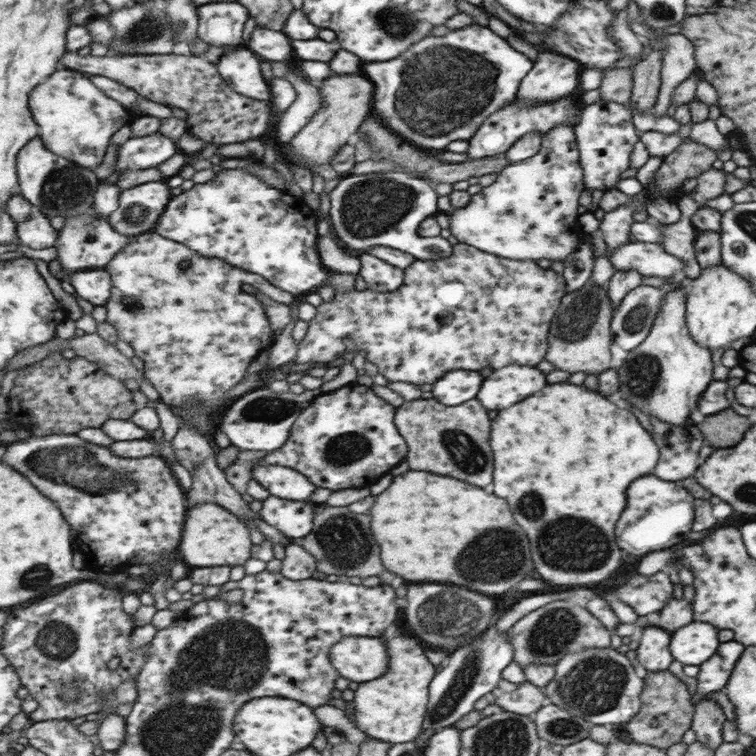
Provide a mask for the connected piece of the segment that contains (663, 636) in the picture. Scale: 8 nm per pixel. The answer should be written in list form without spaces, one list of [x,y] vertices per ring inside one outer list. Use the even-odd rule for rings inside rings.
[[[658,627],[644,628],[635,649],[635,661],[644,673],[659,672],[669,666],[674,658],[667,650],[667,642],[669,642],[667,632],[659,630]]]

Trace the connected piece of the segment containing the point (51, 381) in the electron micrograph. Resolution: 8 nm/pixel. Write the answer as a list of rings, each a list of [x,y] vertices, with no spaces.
[[[51,352],[44,360],[19,369],[14,380],[14,386],[7,398],[9,413],[8,421],[16,429],[22,427],[31,430],[33,436],[51,434],[77,434],[83,428],[102,428],[107,421],[130,420],[137,412],[134,393],[125,388],[122,380],[110,376],[97,364],[81,358],[78,355],[71,360],[63,358],[60,352]]]

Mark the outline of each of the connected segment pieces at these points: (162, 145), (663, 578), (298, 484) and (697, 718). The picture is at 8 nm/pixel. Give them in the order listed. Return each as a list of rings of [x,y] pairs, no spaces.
[[[160,133],[141,138],[131,136],[120,148],[117,161],[115,161],[115,166],[117,166],[115,172],[124,173],[127,170],[155,168],[180,152],[182,151],[176,140]]]
[[[666,571],[651,576],[633,576],[623,586],[615,590],[617,598],[625,603],[638,616],[659,612],[671,598],[671,582]]]
[[[257,465],[251,470],[251,476],[261,484],[271,496],[283,500],[307,500],[315,490],[314,484],[309,484],[306,475],[291,467],[279,465]]]
[[[706,696],[699,699],[694,705],[690,724],[696,741],[707,744],[714,751],[723,742],[721,736],[723,719],[725,719],[723,712],[714,700]]]

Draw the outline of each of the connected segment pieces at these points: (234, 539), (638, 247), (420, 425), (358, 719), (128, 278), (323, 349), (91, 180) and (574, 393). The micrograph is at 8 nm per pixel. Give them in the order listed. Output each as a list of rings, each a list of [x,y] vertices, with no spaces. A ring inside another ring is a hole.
[[[203,502],[190,507],[187,514],[187,534],[183,536],[181,554],[187,560],[188,566],[212,567],[212,566],[244,566],[253,556],[253,540],[249,534],[249,528],[229,512],[227,508],[214,502]]]
[[[633,240],[617,246],[607,259],[617,271],[635,270],[641,276],[657,276],[672,280],[685,277],[683,274],[685,263],[667,254],[659,243]]]
[[[433,397],[404,401],[395,414],[395,426],[406,441],[406,461],[409,470],[425,470],[487,486],[491,482],[493,458],[489,450],[489,416],[473,398],[463,406],[445,406]]]
[[[396,631],[388,637],[383,636],[383,641],[389,647],[389,668],[374,681],[358,683],[353,691],[353,722],[368,738],[402,746],[415,740],[421,732],[421,720],[427,715],[427,684],[433,680],[435,668],[431,666],[431,662],[427,662],[428,658],[423,656],[423,650],[413,638],[405,638]]]
[[[156,231],[131,237],[129,246],[125,246],[106,269],[112,278],[112,295],[105,304],[106,322],[116,329],[118,338],[128,342],[136,357],[143,361],[144,376],[156,388],[159,398],[172,405],[185,404],[195,398],[204,405],[209,415],[229,402],[229,392],[248,376],[249,364],[261,351],[267,350],[271,342],[265,306],[255,294],[245,292],[243,286],[249,284],[267,294],[267,300],[279,304],[289,305],[293,300],[291,294],[281,287],[271,286],[261,274],[247,272],[221,258],[201,256],[199,252]],[[185,260],[189,260],[189,270],[179,266]]]
[[[455,244],[453,246],[453,252],[451,252],[451,256],[447,256],[447,258],[441,258],[441,260],[433,260],[433,262],[421,262],[421,260],[415,260],[411,266],[407,266],[407,282],[403,282],[403,286],[399,289],[395,289],[391,292],[379,292],[369,289],[364,289],[361,291],[357,291],[356,289],[351,289],[349,291],[337,291],[335,295],[333,295],[333,299],[329,300],[329,302],[322,302],[320,305],[316,307],[316,313],[313,315],[313,318],[308,322],[306,333],[304,337],[299,341],[295,361],[294,364],[305,364],[307,362],[312,363],[314,365],[325,365],[331,363],[331,360],[335,360],[337,356],[341,356],[344,352],[353,352],[353,356],[356,351],[363,352],[365,354],[365,361],[369,362],[377,367],[378,374],[381,375],[387,382],[407,382],[408,384],[415,384],[416,386],[420,386],[422,384],[433,385],[439,378],[443,377],[443,374],[451,373],[452,370],[470,370],[477,371],[483,368],[501,368],[501,366],[509,366],[509,364],[517,364],[517,366],[535,366],[537,362],[541,362],[543,360],[543,354],[546,354],[545,348],[547,348],[546,334],[547,330],[549,330],[549,322],[551,322],[551,318],[553,318],[553,314],[555,314],[555,310],[557,310],[557,306],[559,306],[559,302],[561,297],[565,296],[565,283],[563,282],[563,277],[561,273],[557,273],[551,269],[543,269],[540,268],[535,261],[520,261],[520,260],[511,260],[508,258],[501,258],[499,255],[489,254],[487,251],[481,252],[481,250],[477,250],[477,248],[473,248],[473,246],[467,246],[467,244]]]
[[[35,138],[31,146],[25,146],[23,152],[19,152],[18,177],[21,195],[37,210],[43,212],[49,218],[62,216],[64,219],[85,214],[91,206],[95,205],[99,178],[96,170],[69,162],[58,154],[49,152],[41,138]]]
[[[551,384],[543,394],[497,412],[495,426],[491,426],[491,450],[495,450],[495,486],[491,492],[511,502],[515,522],[527,530],[539,578],[553,586],[589,586],[611,578],[621,560],[613,524],[625,508],[623,490],[635,478],[651,474],[660,457],[635,416],[581,386]]]

